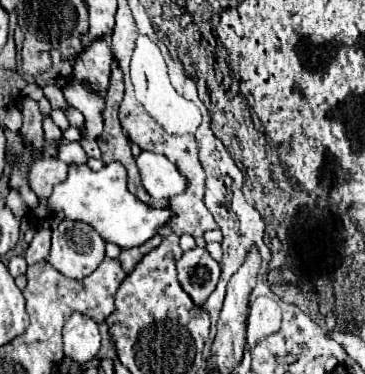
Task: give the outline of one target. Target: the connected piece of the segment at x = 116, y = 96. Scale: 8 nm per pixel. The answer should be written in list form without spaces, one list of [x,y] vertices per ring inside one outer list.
[[[113,63],[111,71],[111,85],[105,95],[105,109],[103,109],[103,133],[97,137],[101,159],[103,163],[121,163],[127,169],[127,187],[129,191],[145,205],[151,203],[151,197],[145,193],[145,189],[139,185],[139,171],[129,147],[129,139],[123,133],[117,117],[117,107],[123,99],[123,73],[117,63]]]

